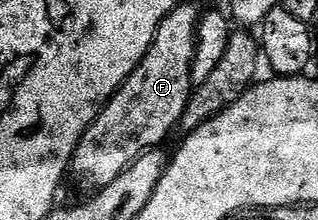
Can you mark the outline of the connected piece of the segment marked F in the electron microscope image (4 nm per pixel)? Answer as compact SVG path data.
M161 22L141 64L82 135L82 141L74 149L72 172L97 184L113 182L143 151L164 144L172 128L179 125L192 93L190 71L196 52L197 27L198 22L190 22L190 30L166 30L166 24Z

